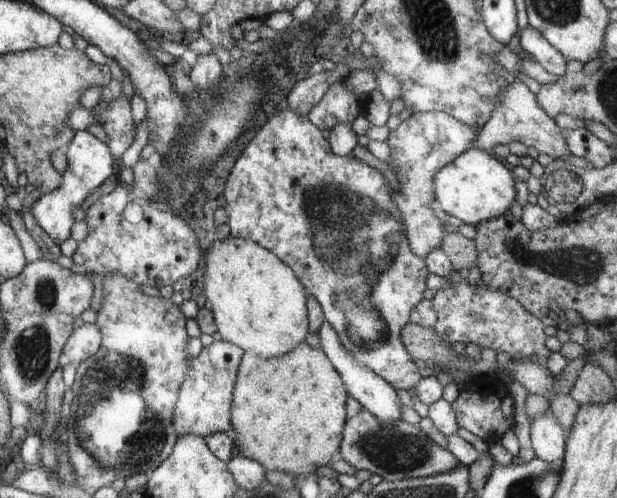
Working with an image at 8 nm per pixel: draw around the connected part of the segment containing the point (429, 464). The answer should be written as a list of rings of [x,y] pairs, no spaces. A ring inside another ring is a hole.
[[[351,393],[347,401],[347,425],[337,458],[342,458],[355,469],[367,469],[381,475],[385,482],[403,479],[431,477],[439,473],[453,471],[461,465],[448,449],[437,444],[418,424],[405,420],[381,421],[363,407]]]

